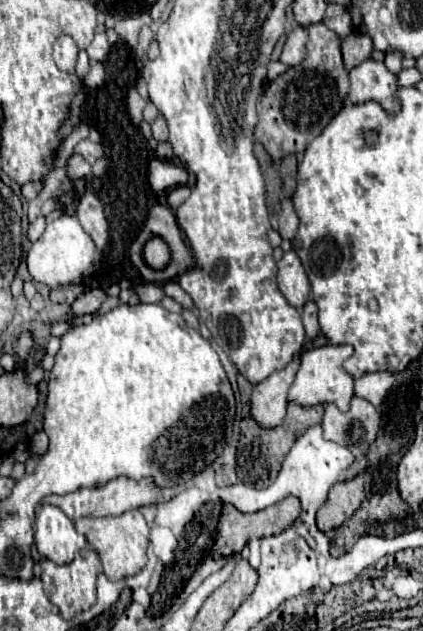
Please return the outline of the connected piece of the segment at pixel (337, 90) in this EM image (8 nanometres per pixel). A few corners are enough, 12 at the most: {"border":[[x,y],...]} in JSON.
{"border":[[307,27],[307,57],[265,89],[255,139],[279,161],[339,113],[341,39]]}

